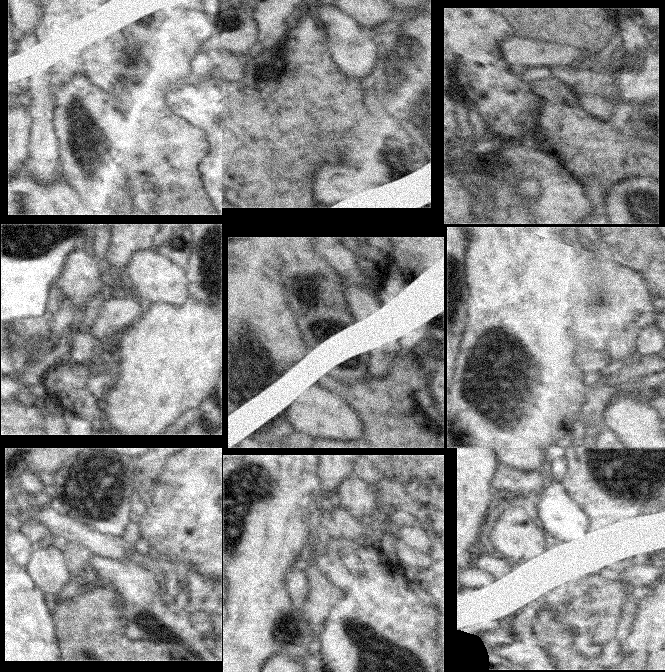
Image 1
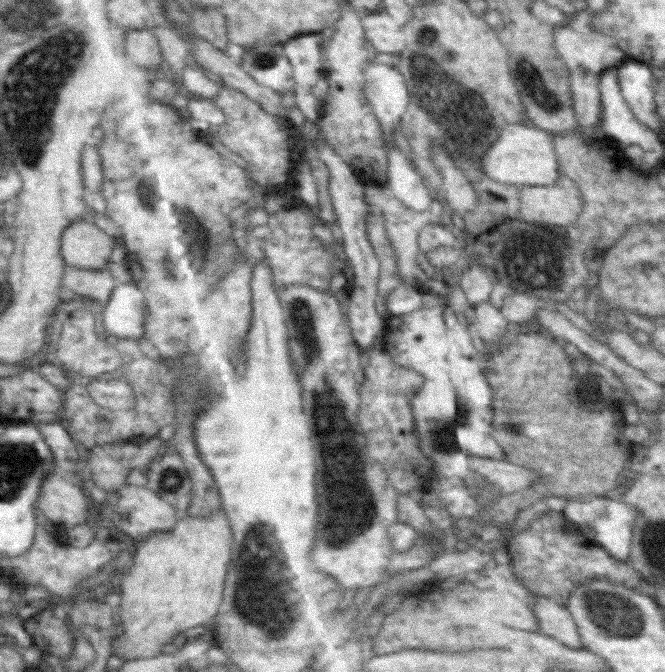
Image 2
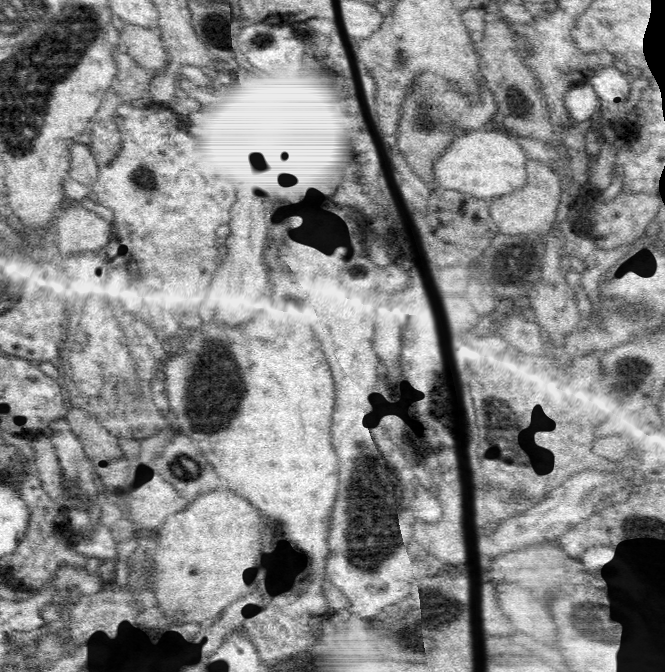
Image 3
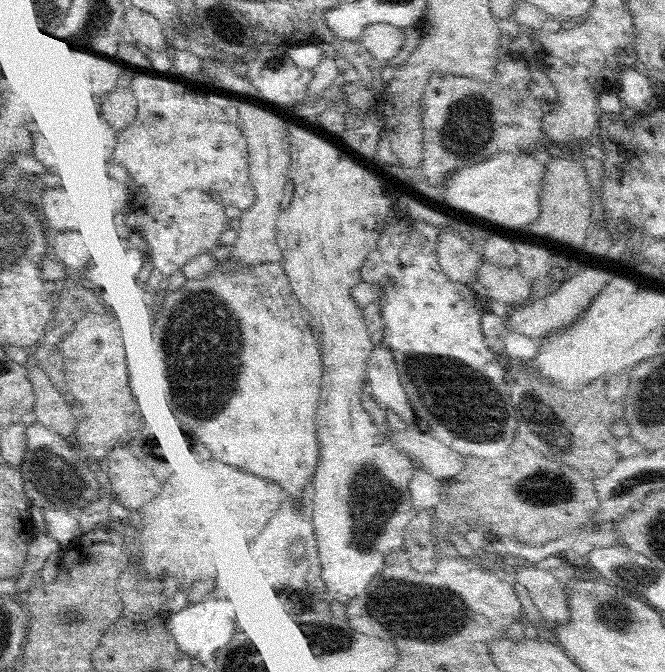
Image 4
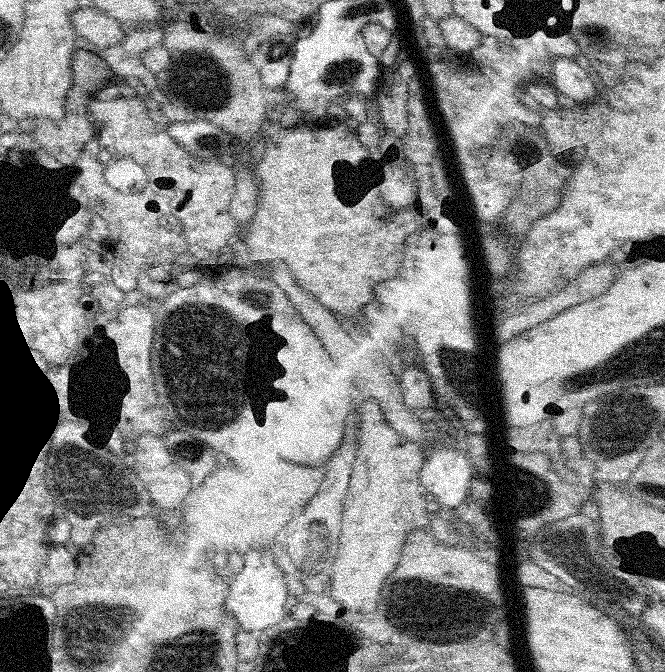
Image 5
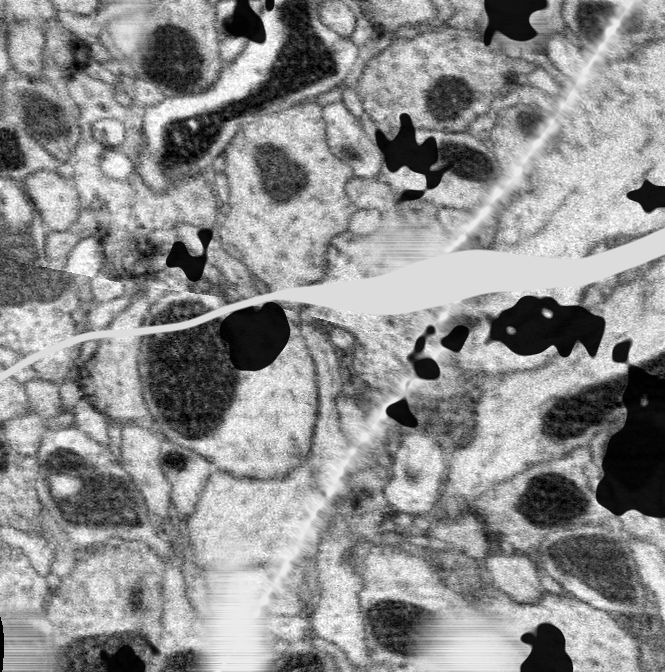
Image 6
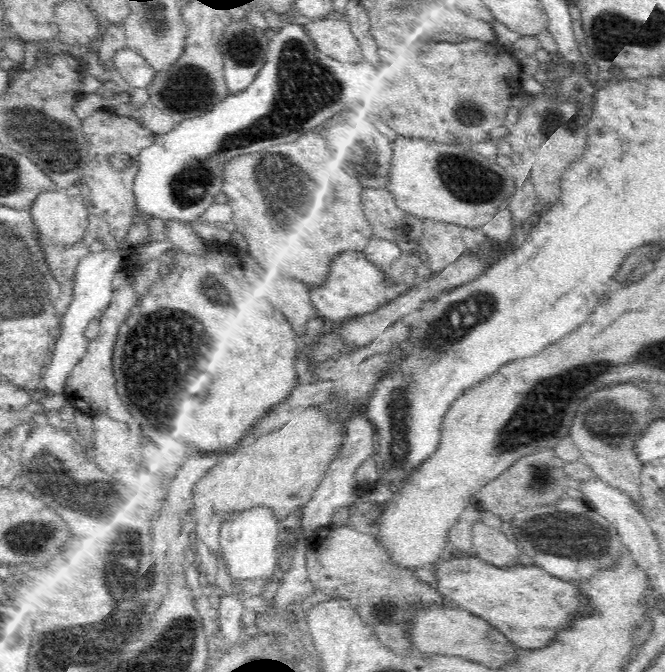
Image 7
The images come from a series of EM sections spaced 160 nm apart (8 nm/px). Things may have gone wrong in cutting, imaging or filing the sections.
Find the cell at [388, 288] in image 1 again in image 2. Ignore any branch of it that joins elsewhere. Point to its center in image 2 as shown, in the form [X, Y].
[619, 123]

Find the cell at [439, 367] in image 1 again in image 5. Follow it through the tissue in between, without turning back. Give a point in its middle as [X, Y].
[572, 80]

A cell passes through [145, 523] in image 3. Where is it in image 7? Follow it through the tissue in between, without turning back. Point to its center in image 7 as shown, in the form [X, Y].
[116, 447]

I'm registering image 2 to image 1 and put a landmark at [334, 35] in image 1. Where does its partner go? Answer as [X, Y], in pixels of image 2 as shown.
[368, 64]

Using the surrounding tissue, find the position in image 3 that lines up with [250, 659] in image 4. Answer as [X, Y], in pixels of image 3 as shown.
[290, 669]

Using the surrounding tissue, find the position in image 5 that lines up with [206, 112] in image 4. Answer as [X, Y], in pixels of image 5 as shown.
[175, 143]

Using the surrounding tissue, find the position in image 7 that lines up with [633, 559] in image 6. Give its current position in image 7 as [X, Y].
[621, 535]

